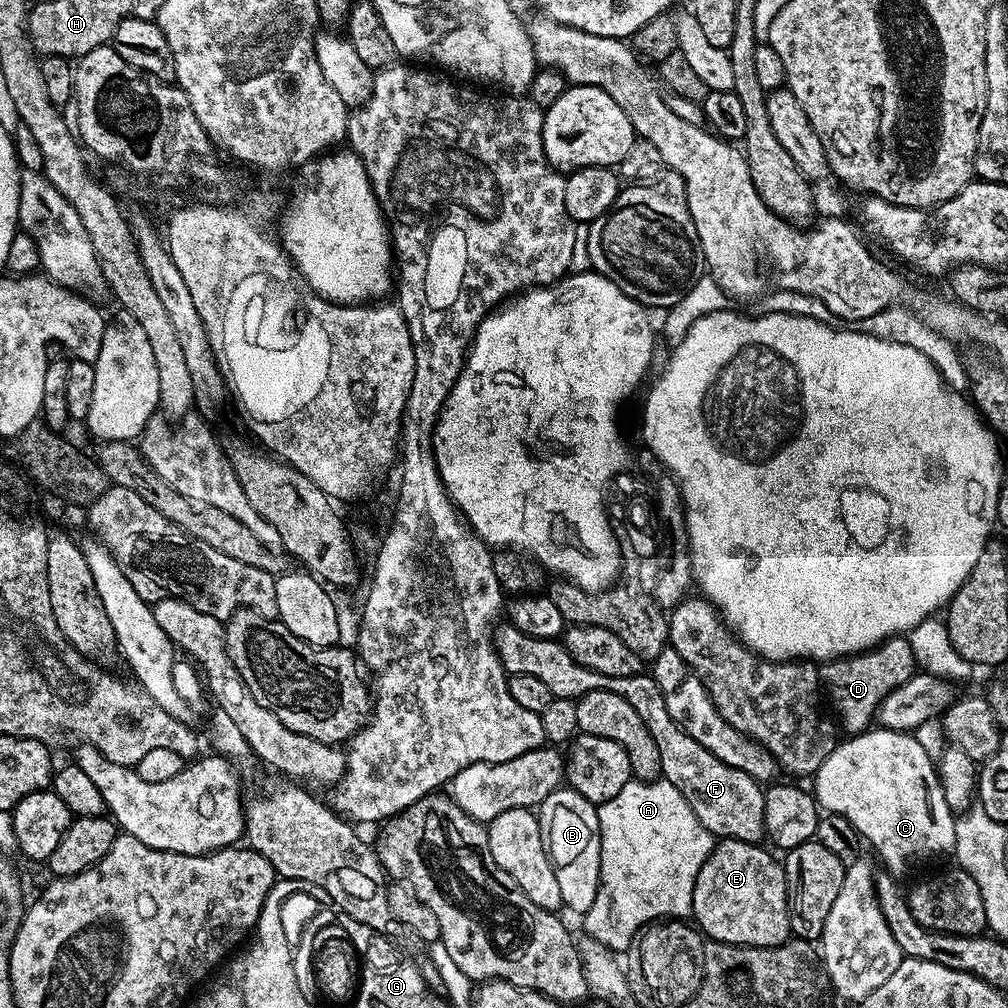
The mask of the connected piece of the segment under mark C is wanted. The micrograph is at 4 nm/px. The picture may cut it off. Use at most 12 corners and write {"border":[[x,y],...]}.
{"border":[[912,734],[841,739],[814,777],[889,876],[953,851],[957,817]]}

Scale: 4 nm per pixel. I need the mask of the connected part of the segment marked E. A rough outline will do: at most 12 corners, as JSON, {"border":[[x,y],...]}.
{"border":[[721,839],[692,916],[722,944],[792,936],[784,865]]}

